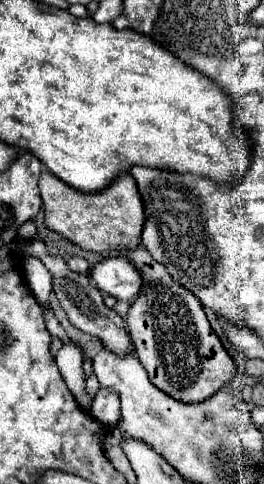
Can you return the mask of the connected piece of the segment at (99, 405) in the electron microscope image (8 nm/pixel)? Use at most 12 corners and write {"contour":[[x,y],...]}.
{"contour":[[101,388],[91,414],[103,424],[119,422],[119,394]]}

